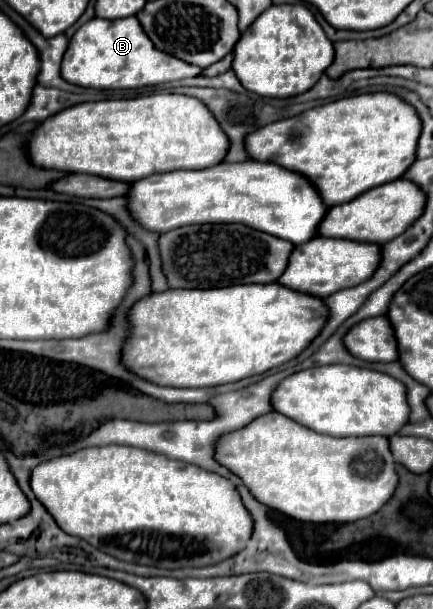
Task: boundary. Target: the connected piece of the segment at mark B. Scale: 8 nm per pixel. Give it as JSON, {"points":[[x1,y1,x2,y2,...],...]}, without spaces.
{"points":[[100,17,90,19,74,33,62,59,62,77,68,83,92,89,152,87,168,81,196,77,200,73,200,67,188,65,186,61,156,49,152,41,148,41,144,29,140,29,140,21,136,21,136,17,124,17,116,21]]}

